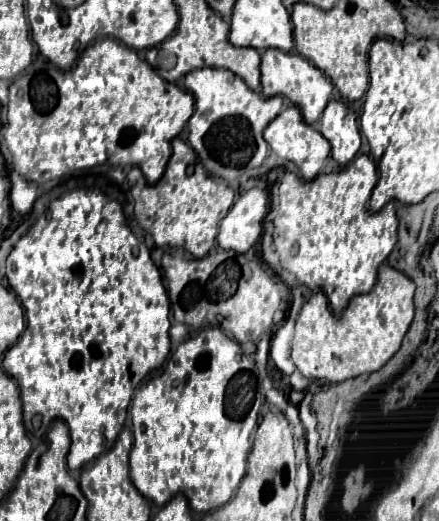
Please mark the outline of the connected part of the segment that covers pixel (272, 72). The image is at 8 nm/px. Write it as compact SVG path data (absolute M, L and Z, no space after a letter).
M269 49L261 55L261 91L267 97L277 95L277 93L285 95L293 105L299 105L305 121L313 123L323 113L323 109L331 97L333 83L329 81L329 77L325 77L325 73L321 69L317 69L315 65L305 61L301 55Z

